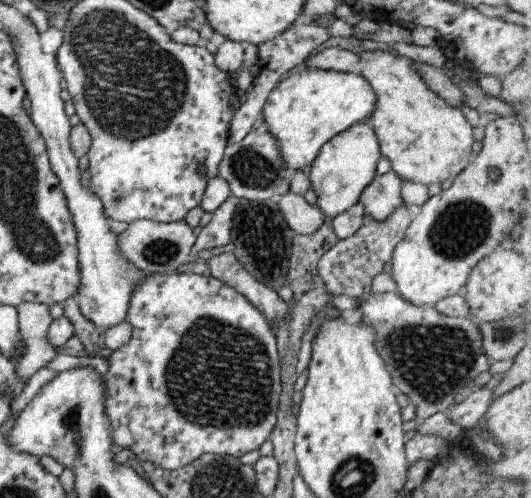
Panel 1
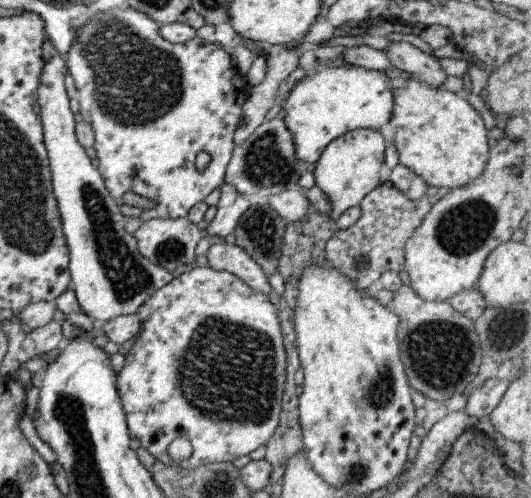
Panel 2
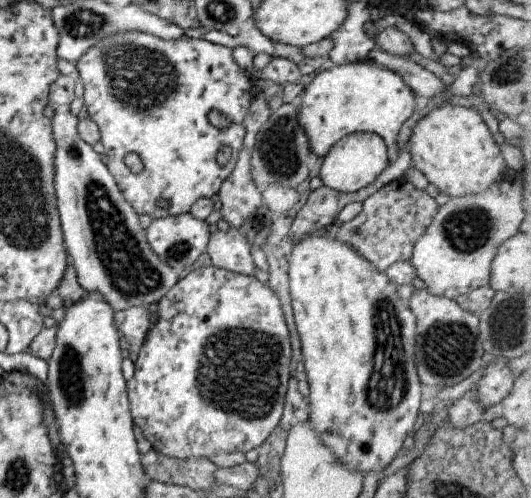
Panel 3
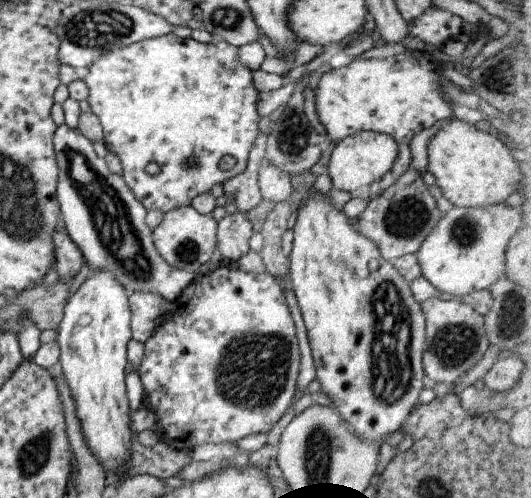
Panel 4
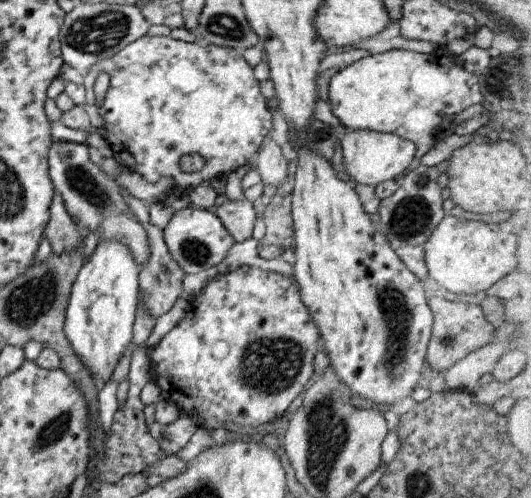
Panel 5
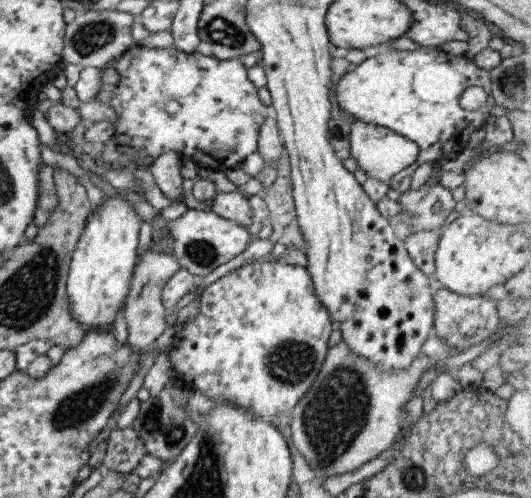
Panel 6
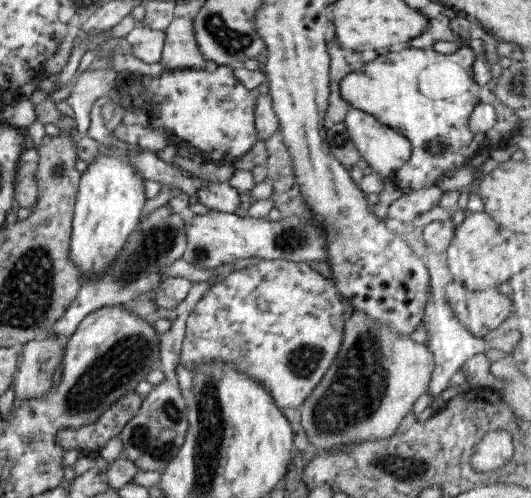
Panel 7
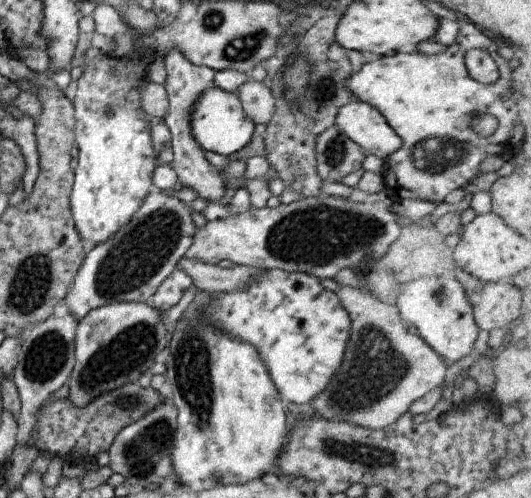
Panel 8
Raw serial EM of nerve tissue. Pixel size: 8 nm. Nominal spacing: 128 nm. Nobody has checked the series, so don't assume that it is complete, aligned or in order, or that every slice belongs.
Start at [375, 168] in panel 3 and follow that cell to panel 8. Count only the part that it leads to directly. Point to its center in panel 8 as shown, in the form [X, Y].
[366, 128]

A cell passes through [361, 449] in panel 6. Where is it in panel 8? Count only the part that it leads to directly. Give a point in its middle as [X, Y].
[384, 369]

